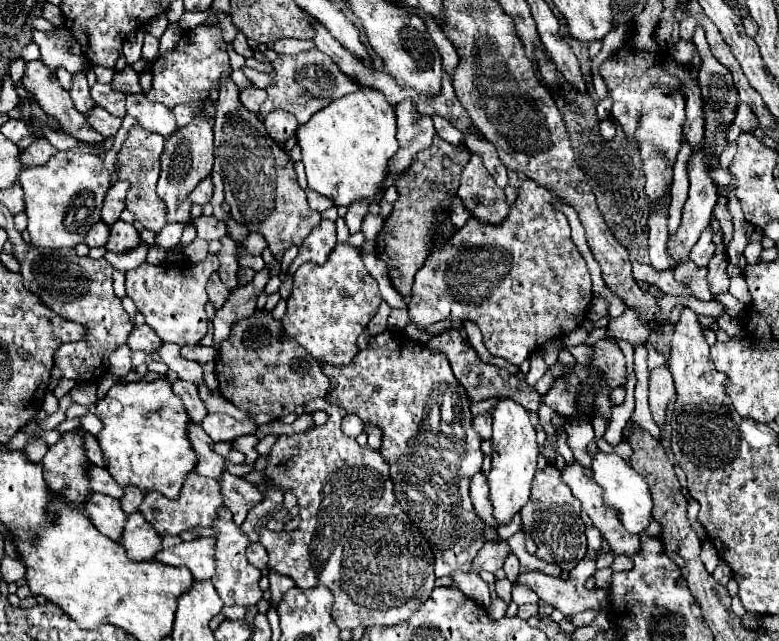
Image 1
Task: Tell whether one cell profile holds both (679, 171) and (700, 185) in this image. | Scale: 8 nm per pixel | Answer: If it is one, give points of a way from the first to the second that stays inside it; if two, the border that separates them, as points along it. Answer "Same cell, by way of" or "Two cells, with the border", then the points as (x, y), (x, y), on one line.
Two cells, with the border (669, 236), (677, 232), (683, 216), (683, 206), (687, 198), (689, 198), (690, 184), (687, 176), (687, 162), (694, 152)

